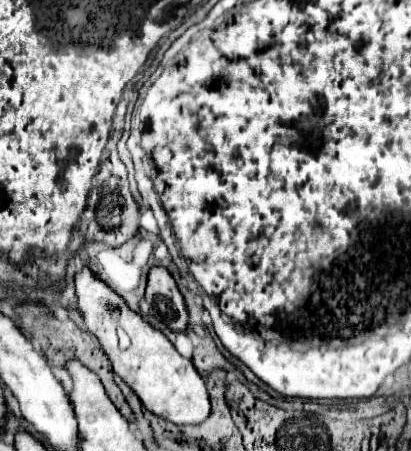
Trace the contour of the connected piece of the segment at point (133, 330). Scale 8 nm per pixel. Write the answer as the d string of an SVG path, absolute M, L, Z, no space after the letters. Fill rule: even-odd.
M88 268L76 274L76 294L78 310L84 316L86 326L98 338L102 350L110 356L114 372L136 392L146 410L174 424L196 426L208 420L212 406L204 378L190 360L178 354L174 344L160 330L154 330L140 314L132 312L124 300Z

